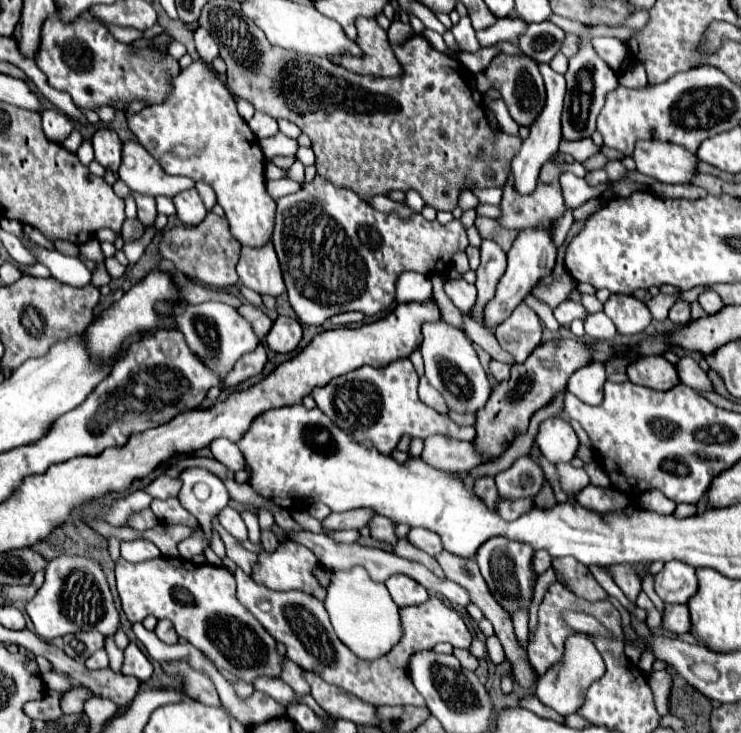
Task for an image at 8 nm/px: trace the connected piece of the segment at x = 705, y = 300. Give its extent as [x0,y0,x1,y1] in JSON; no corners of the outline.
[698,290,722,314]

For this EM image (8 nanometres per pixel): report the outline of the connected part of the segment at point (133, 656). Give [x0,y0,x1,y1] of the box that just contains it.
[120,642,152,682]

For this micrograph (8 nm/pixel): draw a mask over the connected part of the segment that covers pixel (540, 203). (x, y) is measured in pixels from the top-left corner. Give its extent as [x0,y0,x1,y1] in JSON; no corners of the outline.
[498,162,588,230]

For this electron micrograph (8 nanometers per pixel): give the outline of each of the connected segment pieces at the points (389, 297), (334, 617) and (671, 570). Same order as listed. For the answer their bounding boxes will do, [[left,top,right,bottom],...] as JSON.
[[272,174,468,324],[324,566,402,660],[654,562,698,604]]

